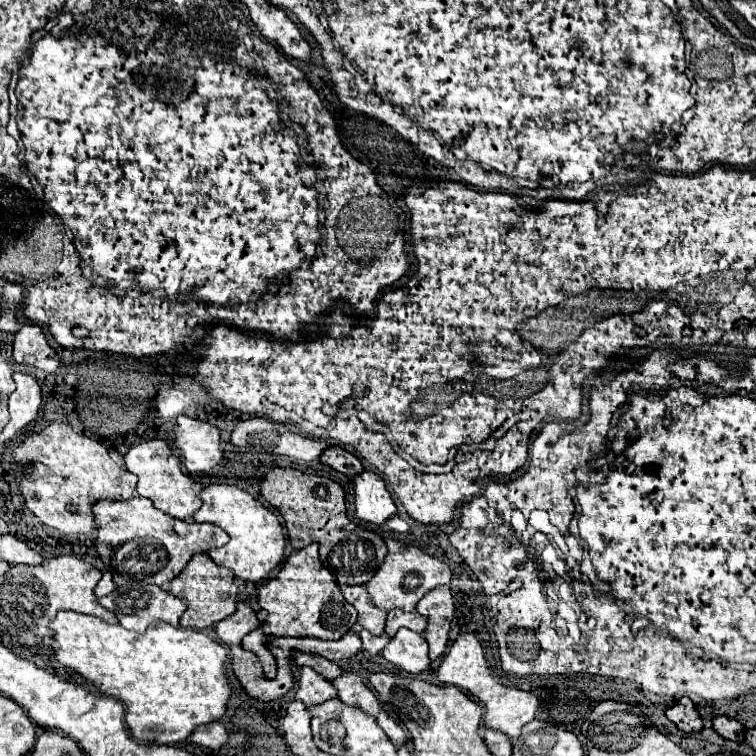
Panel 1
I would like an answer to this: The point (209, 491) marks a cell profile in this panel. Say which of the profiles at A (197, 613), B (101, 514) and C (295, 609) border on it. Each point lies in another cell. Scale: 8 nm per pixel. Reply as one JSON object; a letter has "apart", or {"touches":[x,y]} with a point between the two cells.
{"A":{"touches":[221,565]},"B":{"touches":[217,526]},"C":{"touches":[273,573]}}

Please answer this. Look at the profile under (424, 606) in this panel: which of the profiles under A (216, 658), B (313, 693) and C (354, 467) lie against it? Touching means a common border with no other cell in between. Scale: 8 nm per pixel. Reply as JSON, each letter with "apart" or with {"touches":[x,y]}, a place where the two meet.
{"A":"apart","B":"apart","C":"apart"}

